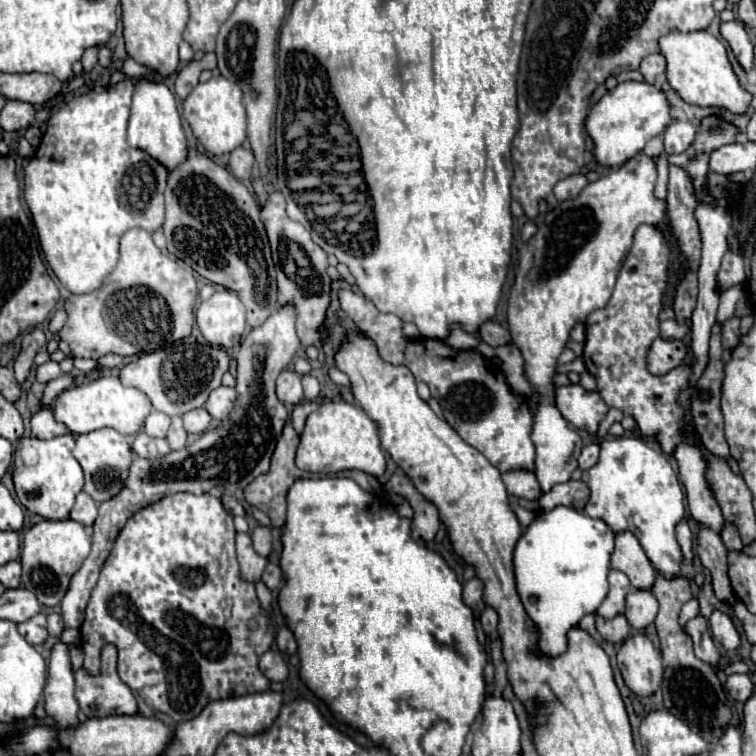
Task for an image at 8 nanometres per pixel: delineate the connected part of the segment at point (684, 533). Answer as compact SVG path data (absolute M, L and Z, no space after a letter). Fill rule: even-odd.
M679 521L679 525L675 527L675 535L677 535L677 543L683 551L683 557L685 561L691 561L693 559L693 549L691 549L691 529L685 521Z

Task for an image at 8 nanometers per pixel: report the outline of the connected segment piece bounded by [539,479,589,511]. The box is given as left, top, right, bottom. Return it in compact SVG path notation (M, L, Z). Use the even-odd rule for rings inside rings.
M567 481L567 483L561 483L561 485L555 485L549 493L541 495L539 497L539 505L541 509L549 511L557 505L565 505L565 507L573 507L575 503L575 493L577 491L585 491L589 495L589 487L583 483L583 481Z

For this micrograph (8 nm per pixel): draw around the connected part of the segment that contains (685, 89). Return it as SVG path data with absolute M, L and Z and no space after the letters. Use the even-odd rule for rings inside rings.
M671 31L669 35L661 37L661 55L667 59L667 79L677 95L689 103L699 107L719 107L733 115L745 115L751 105L751 93L739 83L733 65L727 57L725 45L709 35L707 31L695 33L679 33Z

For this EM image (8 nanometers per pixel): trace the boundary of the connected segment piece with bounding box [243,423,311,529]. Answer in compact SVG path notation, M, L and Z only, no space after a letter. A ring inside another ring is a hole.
M285 423L285 429L277 441L277 447L273 451L273 457L271 457L271 467L269 467L269 473L263 473L261 477L253 479L245 489L243 489L243 495L245 495L245 501L249 505L255 505L259 507L269 519L271 519L271 527L277 527L281 529L285 525L285 495L289 491L289 487L301 479L301 477L311 477L309 471L303 471L295 465L295 449L299 445L299 435L297 431L291 427L291 423Z

